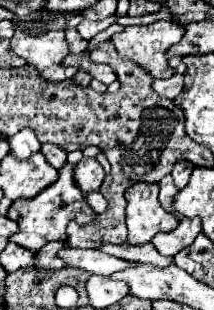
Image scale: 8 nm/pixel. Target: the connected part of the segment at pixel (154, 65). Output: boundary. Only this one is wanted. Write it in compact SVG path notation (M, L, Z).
M159 20L149 26L127 26L123 32L113 34L111 42L121 58L137 62L137 66L149 70L153 78L171 78L173 70L165 60L165 52L177 44L183 34L183 26Z

